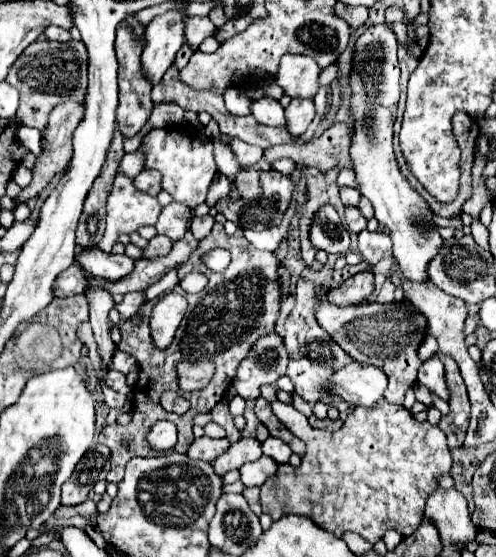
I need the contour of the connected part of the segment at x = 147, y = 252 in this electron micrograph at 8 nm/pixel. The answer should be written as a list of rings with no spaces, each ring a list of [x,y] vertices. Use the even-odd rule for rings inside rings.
[[[155,235],[155,237],[149,241],[149,245],[143,249],[143,257],[147,257],[147,259],[163,257],[163,255],[167,255],[167,253],[171,251],[171,247],[173,247],[173,241],[171,241],[169,237],[165,237],[165,235]]]

